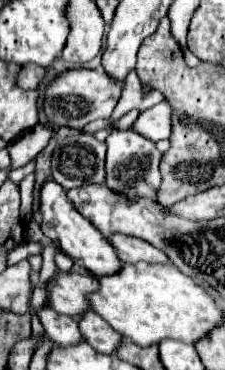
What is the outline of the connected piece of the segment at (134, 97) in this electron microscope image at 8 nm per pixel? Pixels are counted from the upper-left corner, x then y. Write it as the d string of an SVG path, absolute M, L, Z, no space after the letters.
M132 71L128 77L126 77L126 81L124 81L124 89L122 89L122 95L120 95L120 99L118 99L118 105L116 105L116 109L114 109L114 113L112 113L112 121L114 119L118 119L118 117L122 117L124 113L128 113L130 109L138 109L138 111L144 111L144 109L148 109L148 107L154 107L156 103L160 103L164 97L162 97L162 93L158 93L158 91L144 91L142 89L142 83L138 81L138 77L136 77L136 73Z

